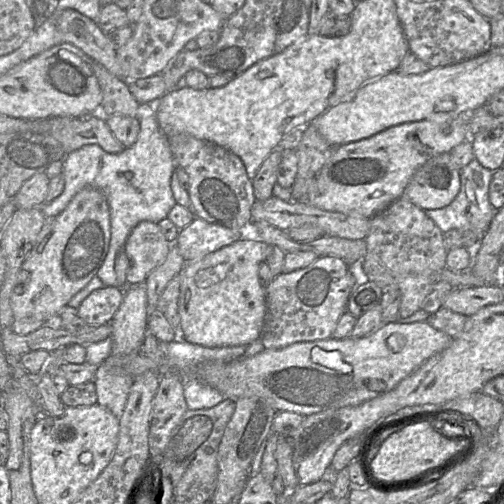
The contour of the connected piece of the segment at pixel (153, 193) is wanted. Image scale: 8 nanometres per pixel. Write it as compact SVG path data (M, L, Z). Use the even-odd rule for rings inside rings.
M140 103L137 119L140 123L137 141L131 147L124 148L122 152L111 154L99 145L89 144L67 154L63 159L62 173L65 182L62 193L53 201L41 206L46 219L55 217L62 213L72 198L85 187L100 190L109 205L111 237L107 255L97 275L68 302L67 305L70 307L78 309L82 301L96 289L118 286L115 261L118 251L123 249L132 229L141 221L158 224L168 217L170 210L176 204L170 185L176 162L169 138L157 122L155 103Z

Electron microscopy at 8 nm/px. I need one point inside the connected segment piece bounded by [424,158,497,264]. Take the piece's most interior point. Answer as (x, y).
(462, 214)

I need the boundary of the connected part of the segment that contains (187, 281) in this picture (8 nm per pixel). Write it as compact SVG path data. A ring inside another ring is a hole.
M240 239L228 246L225 246L217 251L209 253L199 259L185 263L183 270L180 272L181 282L180 294L178 299L180 327L178 331L178 337L188 343L208 348L249 345L257 339L261 338L266 314L266 292L264 284L259 279L258 272L260 264L264 262L268 256L268 248L269 244L263 241L259 241L256 239Z

